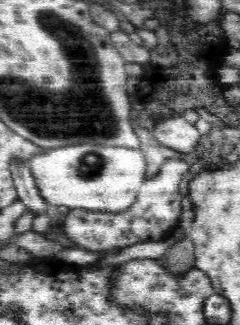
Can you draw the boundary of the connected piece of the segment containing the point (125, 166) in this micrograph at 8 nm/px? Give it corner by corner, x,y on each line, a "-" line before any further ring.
70,144
48,149
44,155
27,161
36,186
46,203
60,209
65,206
102,212
124,212
133,206
137,192
147,179
146,159
140,149
99,144

